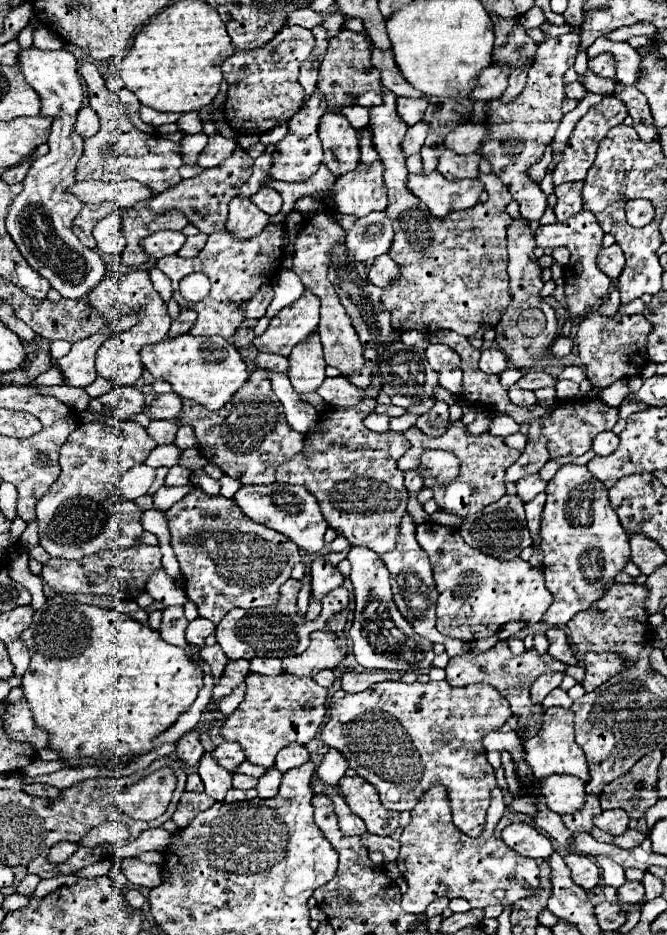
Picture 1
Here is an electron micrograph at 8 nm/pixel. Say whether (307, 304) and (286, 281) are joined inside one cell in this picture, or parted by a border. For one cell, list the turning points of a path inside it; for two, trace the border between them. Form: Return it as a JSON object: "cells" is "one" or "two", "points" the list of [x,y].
{"cells":"two","points":[[272,319],[283,308],[296,302],[306,289]]}

